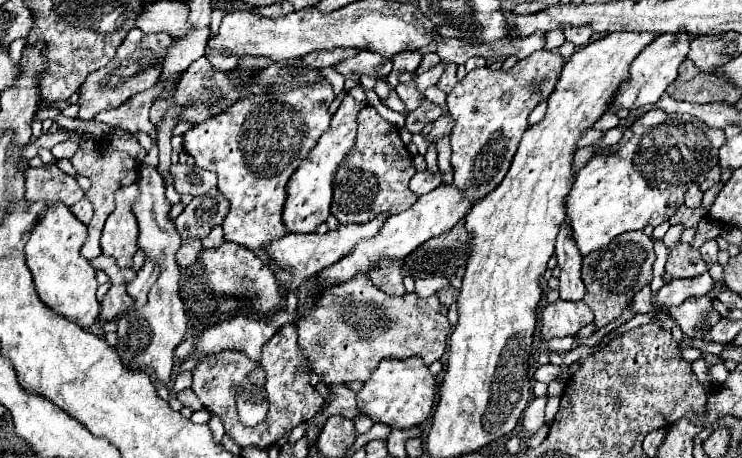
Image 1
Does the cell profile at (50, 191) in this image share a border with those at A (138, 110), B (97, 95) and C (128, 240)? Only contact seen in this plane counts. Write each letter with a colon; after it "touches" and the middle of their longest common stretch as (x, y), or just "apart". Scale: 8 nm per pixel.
A: apart
B: apart
C: apart

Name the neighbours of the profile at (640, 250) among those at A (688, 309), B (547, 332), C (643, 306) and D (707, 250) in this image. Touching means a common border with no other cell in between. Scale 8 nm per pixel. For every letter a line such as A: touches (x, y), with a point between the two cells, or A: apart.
A: apart
B: touches (590, 309)
C: touches (636, 294)
D: apart

